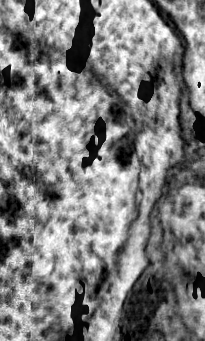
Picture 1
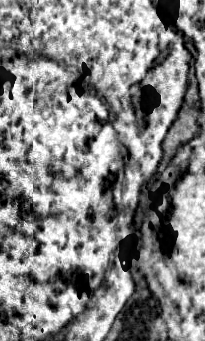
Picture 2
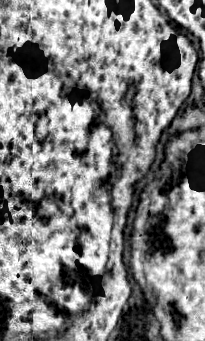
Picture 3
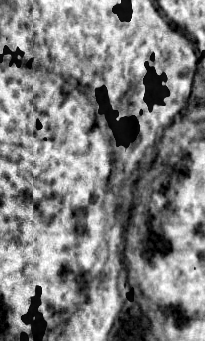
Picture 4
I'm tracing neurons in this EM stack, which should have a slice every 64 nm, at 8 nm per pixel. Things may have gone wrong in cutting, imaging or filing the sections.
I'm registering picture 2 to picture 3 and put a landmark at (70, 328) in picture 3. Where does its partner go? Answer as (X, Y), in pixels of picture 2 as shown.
(65, 327)

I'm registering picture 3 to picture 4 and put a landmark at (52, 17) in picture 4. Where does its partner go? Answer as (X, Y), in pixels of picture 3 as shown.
(50, 18)

